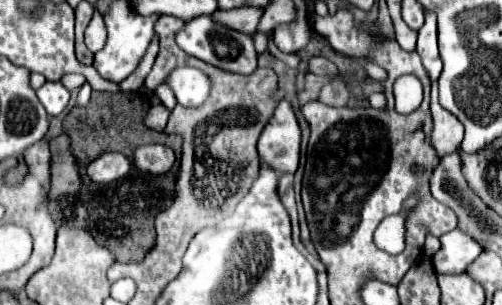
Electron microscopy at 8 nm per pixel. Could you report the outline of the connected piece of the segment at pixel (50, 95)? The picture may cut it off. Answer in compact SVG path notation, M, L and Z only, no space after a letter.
M47 81L41 89L37 89L37 97L39 101L43 103L45 111L55 117L59 113L65 111L67 103L69 103L69 91L65 89L63 83L53 83L53 81Z

